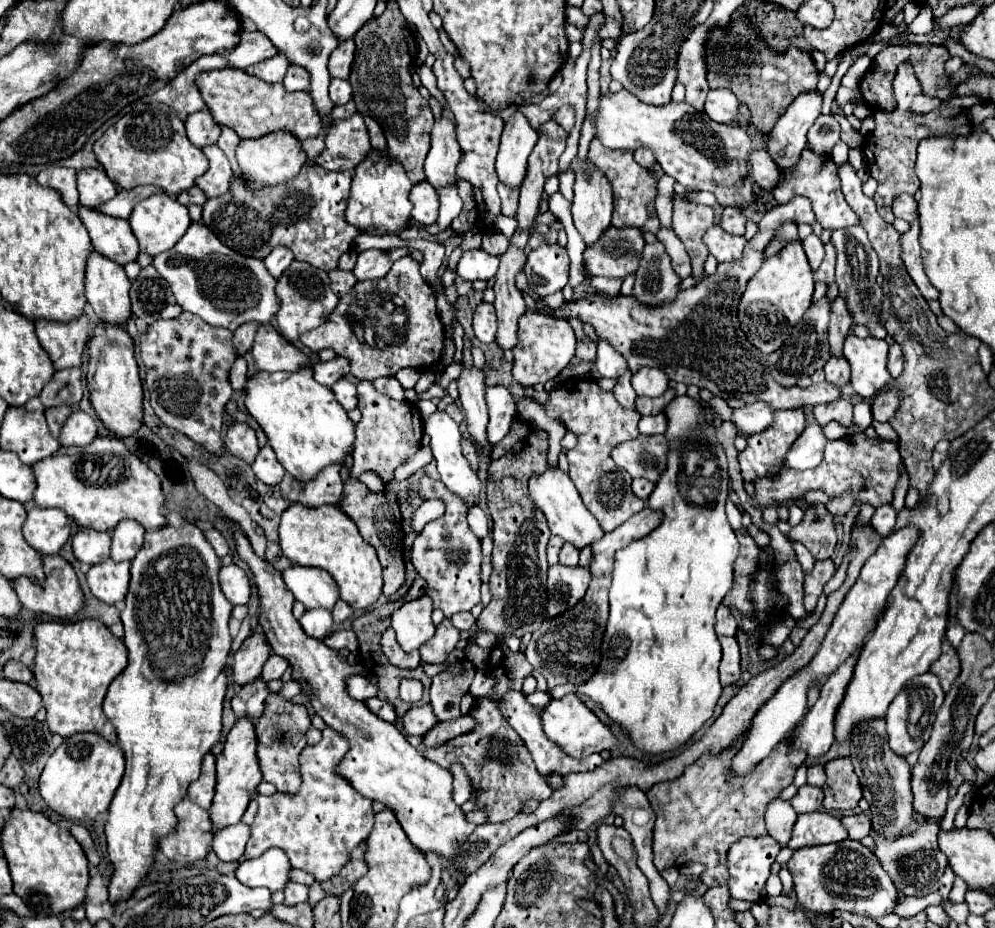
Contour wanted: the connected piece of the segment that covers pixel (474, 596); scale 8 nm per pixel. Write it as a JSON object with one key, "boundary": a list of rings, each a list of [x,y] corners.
{"boundary":[[[429,477],[421,479],[419,493],[423,499],[443,499],[447,511],[437,521],[425,525],[413,543],[411,561],[417,573],[427,581],[427,595],[433,599],[435,609],[441,609],[445,617],[451,617],[459,611],[471,611],[481,601],[481,541],[467,525],[467,507],[457,495],[451,495],[451,491],[447,491],[441,481],[433,481]]]}

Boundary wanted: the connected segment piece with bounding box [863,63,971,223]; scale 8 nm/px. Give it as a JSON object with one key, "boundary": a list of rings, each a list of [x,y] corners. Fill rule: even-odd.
{"boundary":[[[901,63],[899,71],[895,75],[893,81],[893,91],[895,91],[895,99],[897,99],[897,109],[893,113],[883,113],[883,111],[875,111],[875,131],[869,135],[869,141],[865,141],[863,145],[863,153],[867,157],[867,167],[871,177],[879,183],[877,193],[873,197],[879,215],[891,223],[895,219],[893,211],[891,211],[891,201],[897,193],[909,193],[915,195],[919,189],[919,179],[915,175],[915,153],[917,153],[917,145],[919,141],[927,139],[927,135],[969,135],[971,133],[971,123],[967,119],[967,115],[951,115],[951,113],[941,113],[939,109],[925,113],[925,115],[915,115],[909,111],[909,105],[913,101],[915,95],[921,95],[921,85],[915,79],[911,65],[909,63]]]}

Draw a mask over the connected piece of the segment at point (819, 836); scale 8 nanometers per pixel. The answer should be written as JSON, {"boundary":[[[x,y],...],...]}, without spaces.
{"boundary":[[[815,811],[799,815],[793,827],[793,837],[789,841],[789,847],[797,849],[807,845],[839,843],[845,839],[847,839],[847,829],[841,825],[841,819],[825,811]]]}

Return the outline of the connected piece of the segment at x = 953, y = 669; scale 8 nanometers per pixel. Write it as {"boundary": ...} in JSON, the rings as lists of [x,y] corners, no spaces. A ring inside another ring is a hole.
{"boundary":[[[945,639],[943,641],[943,653],[941,657],[931,665],[931,673],[935,673],[941,681],[943,691],[947,693],[951,689],[951,683],[957,679],[961,671],[961,661],[957,657],[957,651],[951,647],[951,643]]]}

